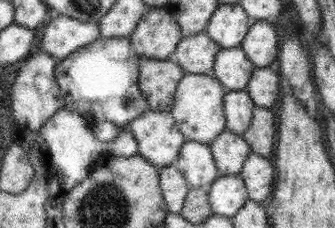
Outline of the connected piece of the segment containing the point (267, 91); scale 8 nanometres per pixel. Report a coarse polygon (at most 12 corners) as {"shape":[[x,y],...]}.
{"shape":[[255,68],[247,86],[251,101],[271,108],[283,93],[279,73]]}

